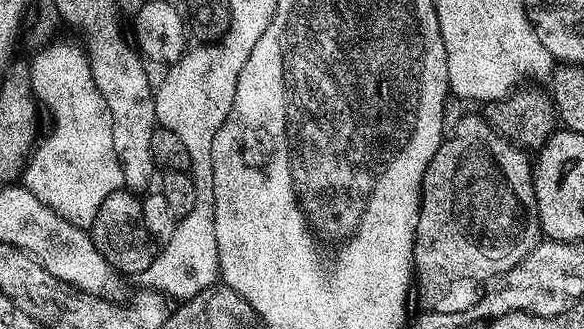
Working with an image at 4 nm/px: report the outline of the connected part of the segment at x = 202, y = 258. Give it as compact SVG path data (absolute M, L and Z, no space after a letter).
M203 43L186 48L185 54L175 65L164 70L161 86L153 94L155 111L159 114L160 128L172 131L187 147L191 155L188 174L195 183L195 207L191 215L180 218L175 235L164 242L163 252L147 271L139 275L144 288L158 293L165 299L174 297L174 302L190 301L199 291L218 284L219 243L215 243L215 175L211 163L211 143L219 127L233 112L235 87L239 83L239 71L243 71L241 55L223 63L223 55L209 55L203 51Z

